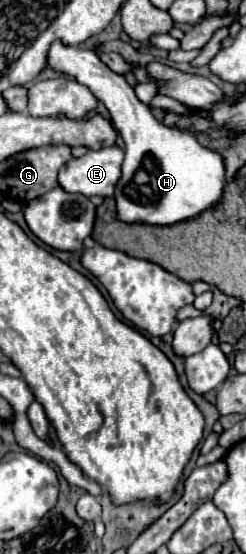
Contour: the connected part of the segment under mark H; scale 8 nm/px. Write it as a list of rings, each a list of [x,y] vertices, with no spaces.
[[[53,41],[47,53],[47,65],[59,73],[71,75],[75,77],[79,83],[83,83],[85,87],[91,89],[91,93],[105,103],[117,131],[123,137],[125,143],[125,161],[123,161],[123,175],[121,181],[117,183],[115,189],[115,201],[117,201],[117,215],[119,219],[123,219],[125,223],[151,223],[151,225],[173,225],[179,223],[183,219],[193,219],[195,215],[199,215],[199,211],[213,207],[223,193],[223,185],[225,185],[225,169],[223,169],[223,161],[221,155],[215,151],[209,151],[207,147],[203,147],[191,133],[181,133],[175,131],[171,127],[165,127],[161,121],[157,121],[149,107],[145,103],[141,103],[135,97],[133,87],[127,83],[127,79],[115,71],[111,71],[95,51],[91,49],[81,49],[81,47],[73,47],[73,45],[65,45],[63,41]]]

